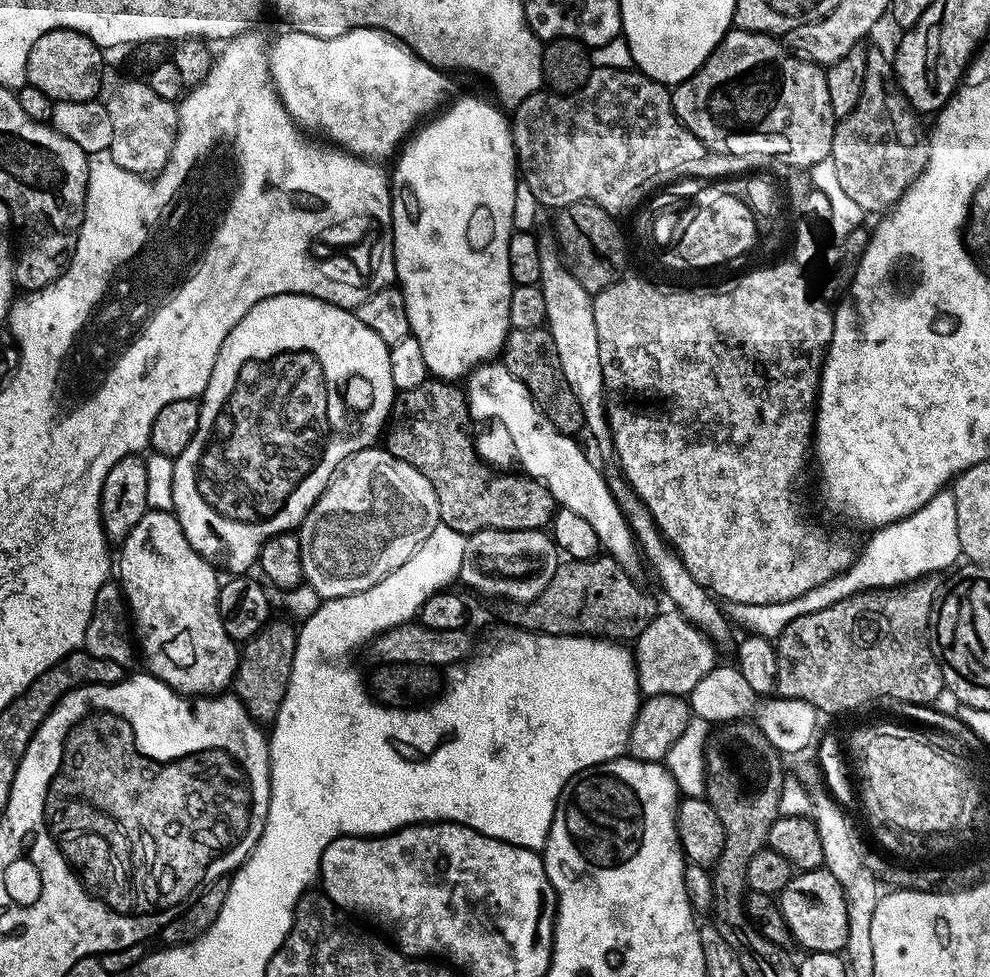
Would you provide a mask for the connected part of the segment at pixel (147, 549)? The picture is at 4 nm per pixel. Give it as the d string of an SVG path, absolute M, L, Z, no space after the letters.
M149 510L140 521L138 526L134 526L134 530L130 530L130 534L126 534L126 538L119 545L120 556L118 552L118 572L120 568L120 577L118 583L124 593L124 599L127 607L130 609L131 619L134 621L134 632L138 637L138 652L144 655L144 664L151 675L156 676L162 682L166 682L166 686L170 686L176 692L185 694L220 694L225 691L224 688L233 683L236 678L236 667L240 661L240 648L237 641L230 638L230 634L226 634L226 630L222 626L222 618L220 617L220 585L221 581L216 580L216 572L211 563L200 556L192 547L184 532L180 528L179 522L176 521L175 515L171 511L158 512Z

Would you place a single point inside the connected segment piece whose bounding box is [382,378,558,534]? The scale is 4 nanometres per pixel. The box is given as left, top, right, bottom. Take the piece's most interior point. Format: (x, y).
(427, 428)

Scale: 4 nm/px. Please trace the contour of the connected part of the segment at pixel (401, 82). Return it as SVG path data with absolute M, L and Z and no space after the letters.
M355 28L338 38L314 38L310 34L288 30L285 36L280 36L273 42L272 48L269 47L267 53L269 71L272 73L273 83L276 85L280 100L284 103L284 108L292 115L292 119L309 133L317 134L316 132L321 132L328 139L325 141L332 141L339 147L342 147L345 152L351 152L353 156L373 162L384 162L388 155L391 157L403 145L404 141L415 133L421 123L427 121L441 106L447 105L450 97L453 95L452 80L448 77L451 75L447 71L426 63L421 56L414 54L403 42L394 39L389 32L384 32L381 28Z

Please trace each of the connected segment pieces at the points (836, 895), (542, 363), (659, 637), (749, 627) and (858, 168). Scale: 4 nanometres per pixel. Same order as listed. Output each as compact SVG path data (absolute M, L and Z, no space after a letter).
M827 868L797 871L789 880L788 885L778 894L780 913L786 922L786 926L792 931L792 939L798 945L801 944L808 952L834 952L843 953L848 946L848 907L846 906L846 894L842 886L838 886L838 878L830 874Z
M547 327L534 330L518 330L512 328L504 340L502 362L526 390L534 398L540 412L554 422L554 426L562 434L570 437L584 428L584 411L578 406L578 398L574 398L574 390L570 390L570 382L566 382L566 374L562 374L562 366L558 362L558 350L554 346L554 338L548 333Z
M675 609L659 611L634 642L634 659L639 688L645 697L654 695L686 696L718 662L717 649L699 628Z
M948 490L934 494L922 510L914 510L914 514L885 528L877 528L869 536L872 537L865 542L864 550L859 551L852 565L845 572L839 572L833 580L826 581L822 586L814 586L814 590L806 590L806 594L786 602L733 604L730 608L731 619L735 623L737 620L745 628L745 633L775 641L782 630L786 630L794 618L802 618L802 614L826 610L826 606L834 606L834 602L842 602L856 592L887 590L936 574L932 572L940 572L943 568L951 569L957 563L955 560L962 556L958 542L958 514L954 510L952 493Z
M868 48L866 54L866 74L862 82L862 98L849 116L843 117L834 130L832 155L834 171L838 173L838 183L853 202L858 202L865 214L887 213L902 198L902 194L918 178L918 174L928 161L928 141L925 129L920 129L921 117L900 91L894 75L894 64L880 48Z

